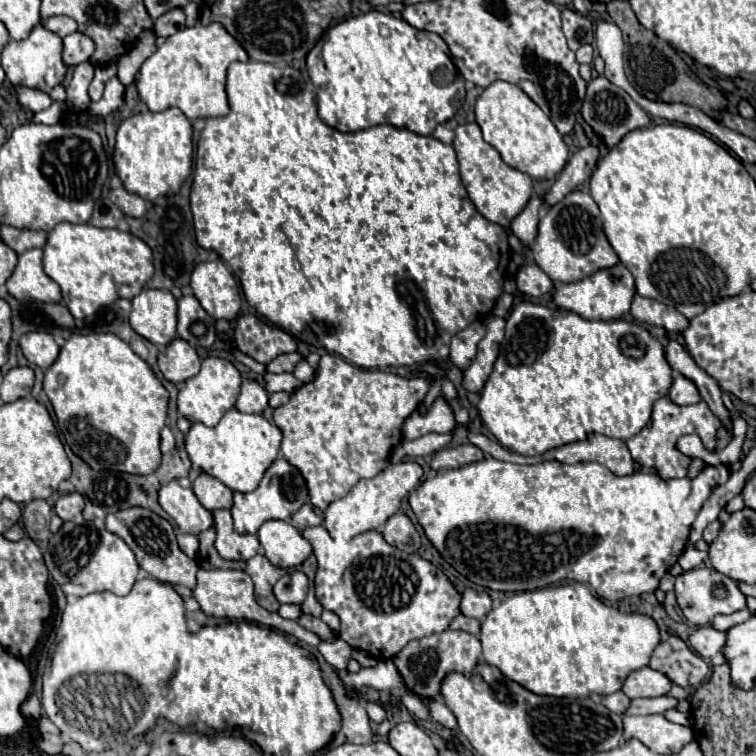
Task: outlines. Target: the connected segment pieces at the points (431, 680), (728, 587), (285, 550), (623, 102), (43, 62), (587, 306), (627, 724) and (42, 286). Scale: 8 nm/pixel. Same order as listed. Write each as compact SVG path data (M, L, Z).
M442 631L442 633L434 633L428 637L422 637L418 641L410 641L400 653L396 653L392 657L404 685L406 691L410 695L416 695L420 699L428 699L434 701L440 697L440 689L442 689L442 681L450 675L450 673L462 673L466 677L472 677L474 667L480 661L480 641L476 635L470 635L466 631Z
M700 567L700 569L684 571L682 575L678 575L676 577L676 599L678 599L678 605L684 617L698 627L708 625L714 615L730 615L734 611L746 609L746 597L738 589L738 583L718 573L712 567Z
M266 521L258 531L264 557L282 569L294 569L312 553L312 545L286 521Z
M598 75L588 83L586 99L582 103L582 119L592 127L592 131L602 139L602 143L608 149L610 145L618 145L618 141L622 141L622 137L630 133L630 129L640 129L650 125L648 113L642 107L638 107L638 103L634 103L624 89L618 89L602 75Z
M36 25L32 33L22 41L10 41L2 51L2 69L6 71L6 77L12 85L26 85L40 91L50 93L50 89L64 81L64 75L68 67L62 63L62 39L44 29L42 25Z
M618 263L610 269L596 271L594 275L578 281L578 283L556 283L552 289L552 303L560 309L578 313L580 317L586 317L586 319L610 321L610 319L620 319L624 313L630 311L634 293L636 293L634 277L622 263Z
M624 715L624 739L638 739L654 753L678 753L690 739L690 727L676 725L664 715Z
M30 249L18 257L6 287L16 299L38 299L45 303L58 303L62 299L60 287L42 271L42 249Z

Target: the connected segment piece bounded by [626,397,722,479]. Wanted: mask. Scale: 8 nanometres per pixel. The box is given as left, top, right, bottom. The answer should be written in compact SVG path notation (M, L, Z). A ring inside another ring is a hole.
M658 399L654 403L654 411L652 411L652 419L650 423L636 435L632 437L630 441L626 441L630 453L632 453L632 459L644 467L644 469L656 469L658 477L662 479L676 479L676 477L686 477L688 473L688 467L690 467L690 457L686 457L684 453L680 453L676 449L676 441L684 435L684 433L696 433L700 435L704 447L708 451L714 451L716 449L716 433L718 429L722 427L722 421L718 417L714 417L714 413L708 409L706 403L696 403L696 405L674 405L670 403L670 399Z

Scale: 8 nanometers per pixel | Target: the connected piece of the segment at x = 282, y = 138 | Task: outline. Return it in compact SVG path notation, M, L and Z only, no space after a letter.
M234 61L228 67L226 93L230 113L226 117L206 119L206 127L202 129L196 147L190 207L198 245L216 251L230 265L234 277L242 285L246 301L262 317L308 345L324 347L326 351L338 353L348 363L364 369L412 367L432 359L446 359L450 353L450 339L470 323L484 319L494 309L494 303L502 293L502 283L512 253L506 229L484 219L468 199L460 181L458 161L452 145L444 145L432 135L422 137L392 125L376 125L356 133L340 133L318 117L316 87L308 77L302 75L302 71L292 67L278 69L272 63L262 61Z

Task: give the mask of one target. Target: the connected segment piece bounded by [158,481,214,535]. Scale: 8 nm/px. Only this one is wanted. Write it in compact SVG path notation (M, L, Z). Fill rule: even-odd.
M170 481L160 487L158 503L184 533L198 535L214 525L212 513L200 505L192 489L180 487L178 481Z

